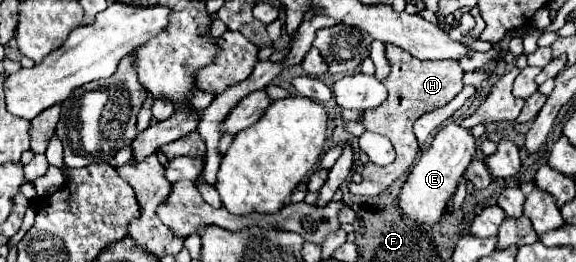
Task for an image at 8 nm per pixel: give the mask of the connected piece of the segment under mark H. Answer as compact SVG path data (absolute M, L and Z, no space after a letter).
M386 44L386 58L390 62L390 74L382 82L388 88L388 98L378 108L366 110L360 118L362 118L362 124L366 130L382 134L382 136L390 136L390 142L396 150L396 160L388 166L376 166L372 162L364 164L362 182L348 186L350 194L354 194L354 196L378 196L398 176L402 176L408 170L408 166L416 160L418 150L420 150L418 140L412 132L414 122L422 114L432 112L440 106L446 106L464 86L462 84L464 72L456 60L418 60L410 52L406 52L394 44Z

